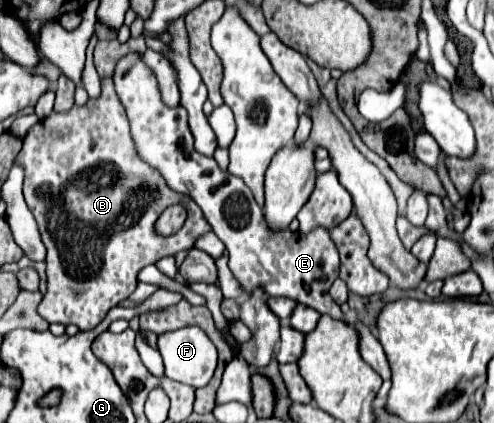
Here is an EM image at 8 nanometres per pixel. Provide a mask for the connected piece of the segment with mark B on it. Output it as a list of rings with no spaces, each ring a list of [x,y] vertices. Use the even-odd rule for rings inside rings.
[[[112,77],[102,81],[102,95],[98,99],[90,99],[84,107],[74,105],[68,113],[50,113],[46,119],[38,121],[24,137],[24,147],[16,159],[26,169],[24,199],[34,213],[42,241],[48,249],[48,291],[38,305],[38,313],[50,323],[74,323],[80,331],[94,329],[114,305],[132,295],[138,287],[138,273],[142,267],[166,255],[192,249],[200,235],[212,231],[200,207],[190,197],[168,189],[158,171],[138,159],[126,111],[114,93]],[[170,205],[182,205],[188,211],[188,219],[178,233],[160,237],[152,233],[152,223]]]

